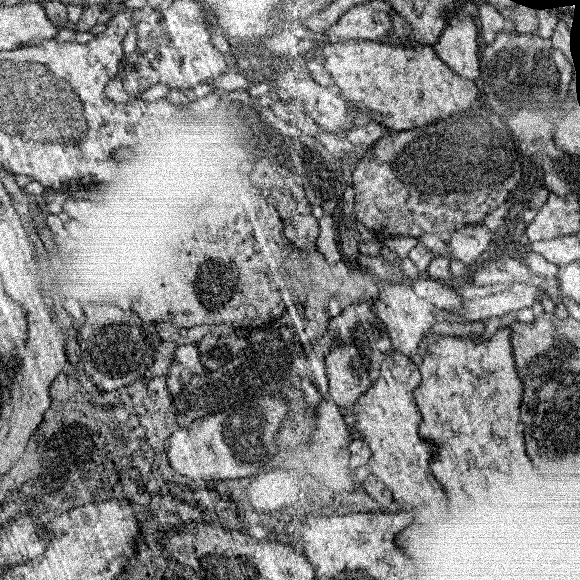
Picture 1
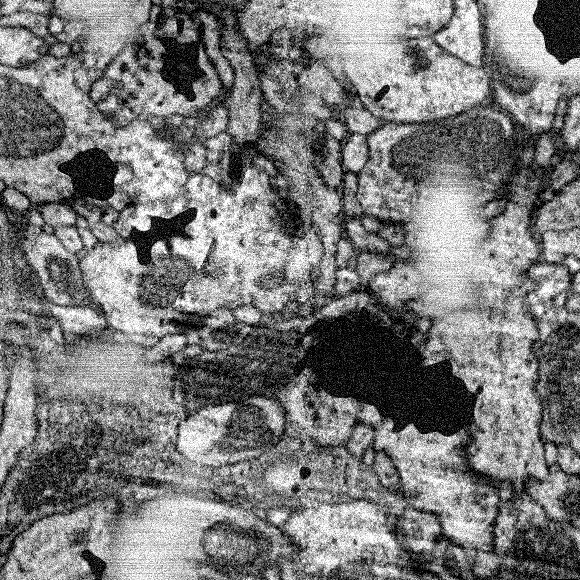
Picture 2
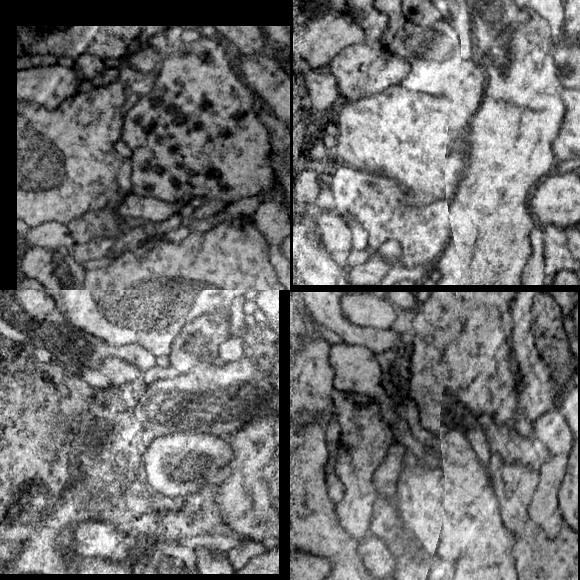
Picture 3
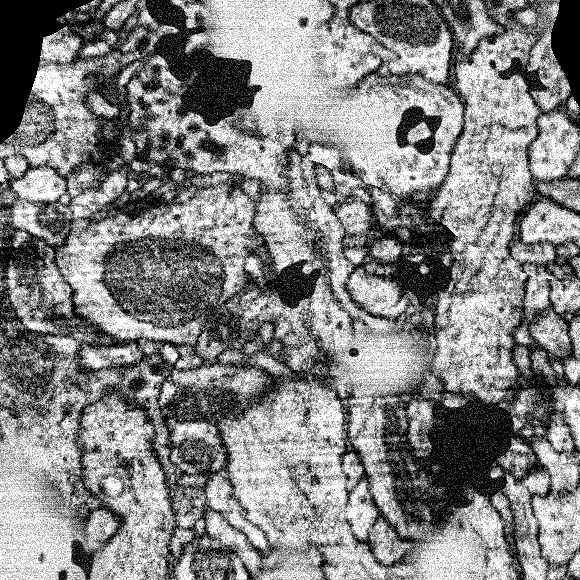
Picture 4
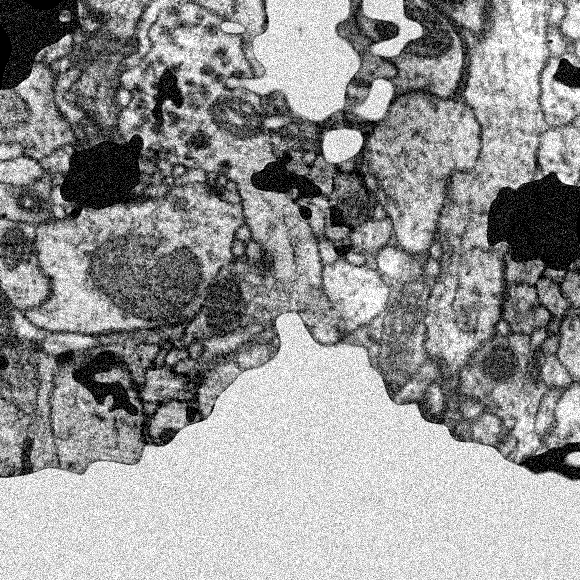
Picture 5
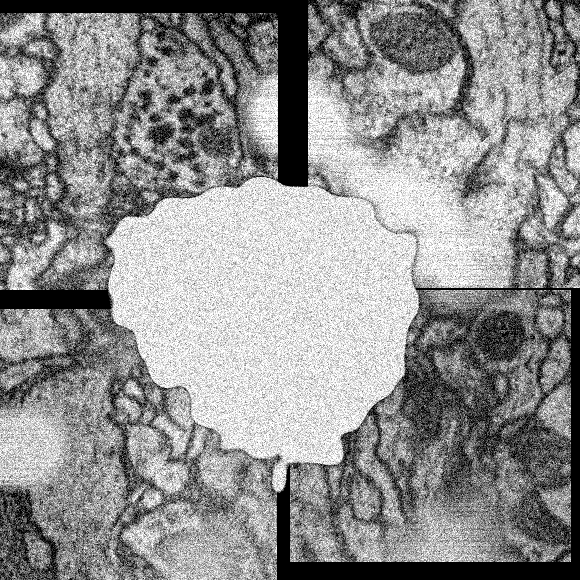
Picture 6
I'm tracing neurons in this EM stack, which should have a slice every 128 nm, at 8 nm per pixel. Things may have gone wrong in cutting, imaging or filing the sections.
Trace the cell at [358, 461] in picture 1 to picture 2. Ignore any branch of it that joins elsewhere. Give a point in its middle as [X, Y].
[362, 437]

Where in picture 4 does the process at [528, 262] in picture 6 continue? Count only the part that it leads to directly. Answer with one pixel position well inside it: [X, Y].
[549, 329]

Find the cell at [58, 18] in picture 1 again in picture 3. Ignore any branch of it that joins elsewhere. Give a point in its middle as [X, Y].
[24, 62]

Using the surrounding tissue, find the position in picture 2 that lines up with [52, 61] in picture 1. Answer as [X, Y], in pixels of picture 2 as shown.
[42, 75]

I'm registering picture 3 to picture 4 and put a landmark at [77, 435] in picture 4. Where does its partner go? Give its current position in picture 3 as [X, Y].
[49, 443]

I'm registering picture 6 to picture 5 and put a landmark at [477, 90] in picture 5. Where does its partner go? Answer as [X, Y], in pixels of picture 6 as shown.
[483, 98]

